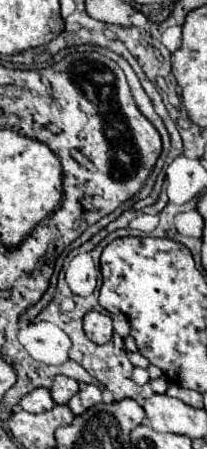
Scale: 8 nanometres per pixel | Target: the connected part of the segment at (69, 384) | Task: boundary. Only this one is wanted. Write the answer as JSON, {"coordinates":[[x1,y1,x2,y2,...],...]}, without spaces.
{"coordinates":[[56,376,54,386,50,388,56,404,66,404,78,390,80,390,80,384,68,376]]}

